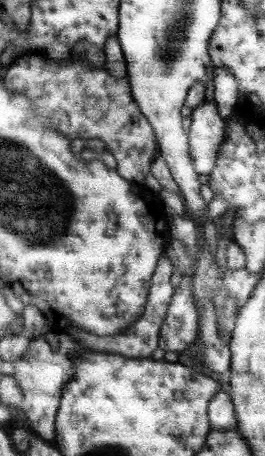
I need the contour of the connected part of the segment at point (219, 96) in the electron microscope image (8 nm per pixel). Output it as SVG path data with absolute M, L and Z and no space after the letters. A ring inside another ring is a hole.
M223 66L215 67L214 96L218 103L220 115L227 121L236 113L239 103L239 82L235 76Z

